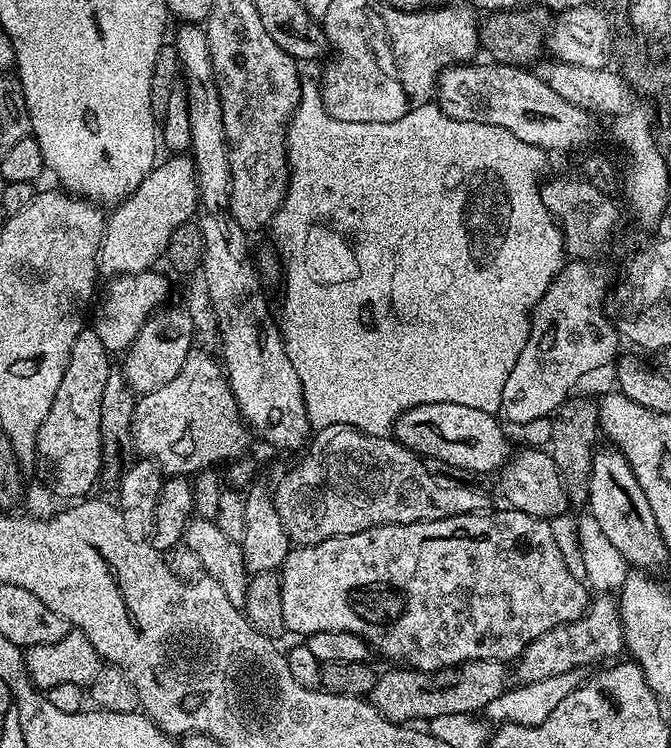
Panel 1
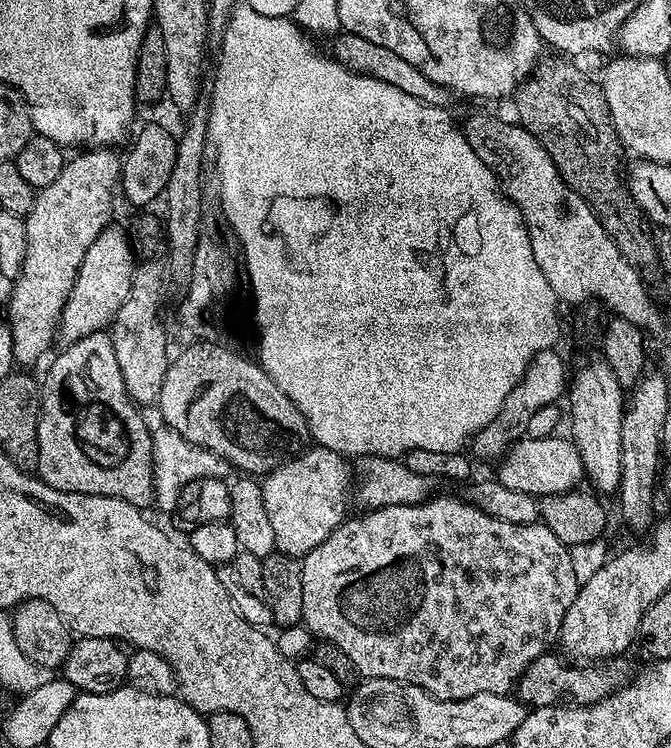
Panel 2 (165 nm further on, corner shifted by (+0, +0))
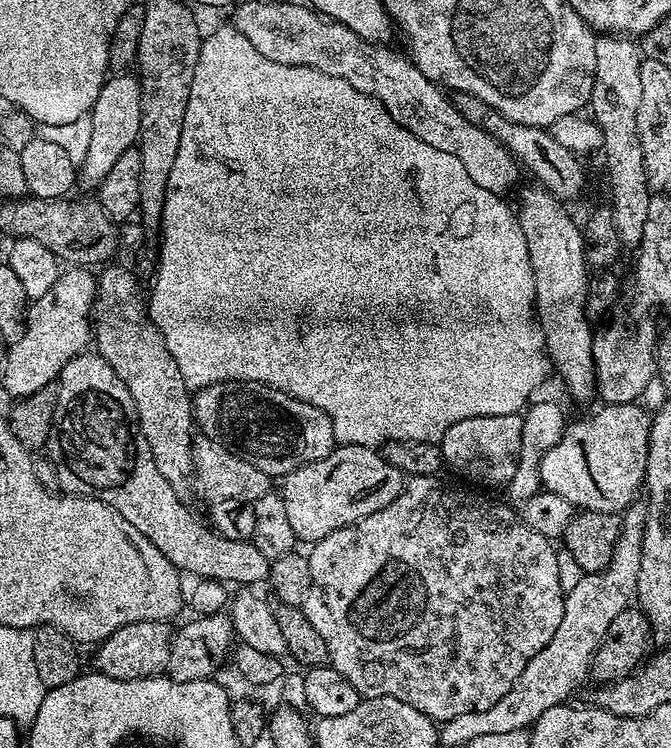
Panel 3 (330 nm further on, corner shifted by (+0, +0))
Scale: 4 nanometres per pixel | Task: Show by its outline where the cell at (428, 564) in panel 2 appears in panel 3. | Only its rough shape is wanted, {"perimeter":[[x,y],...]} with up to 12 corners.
{"perimeter":[[411,477],[315,541],[361,698],[490,710],[554,638],[553,541]]}

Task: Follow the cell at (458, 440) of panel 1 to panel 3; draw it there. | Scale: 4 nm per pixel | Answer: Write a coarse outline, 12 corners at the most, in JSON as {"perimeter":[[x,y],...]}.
{"perimeter":[[604,404],[539,456],[543,491],[623,514],[641,495],[649,413]]}

